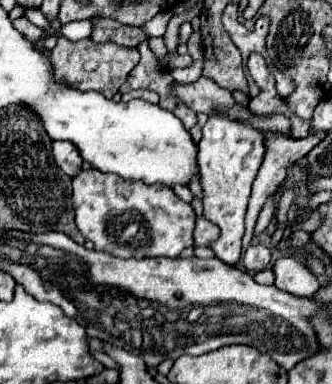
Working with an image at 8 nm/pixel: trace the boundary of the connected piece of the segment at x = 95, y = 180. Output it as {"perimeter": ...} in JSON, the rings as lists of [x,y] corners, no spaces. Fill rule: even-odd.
{"perimeter":[[[95,168],[91,170],[79,170],[77,176],[73,176],[73,210],[75,210],[75,222],[79,232],[85,236],[85,240],[91,240],[95,244],[95,250],[109,252],[113,256],[121,258],[145,258],[145,256],[167,256],[177,258],[185,248],[193,246],[193,228],[195,228],[195,210],[191,204],[183,202],[171,188],[161,186],[147,186],[141,182],[121,180],[113,174],[103,174]],[[133,210],[135,214],[143,216],[149,226],[151,242],[143,248],[133,246],[119,246],[115,244],[115,238],[107,232],[107,222],[111,218]]]}

